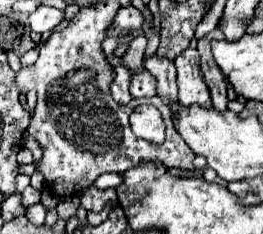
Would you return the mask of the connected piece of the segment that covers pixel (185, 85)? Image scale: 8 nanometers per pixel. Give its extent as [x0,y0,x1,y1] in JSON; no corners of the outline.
[175,49,211,109]

